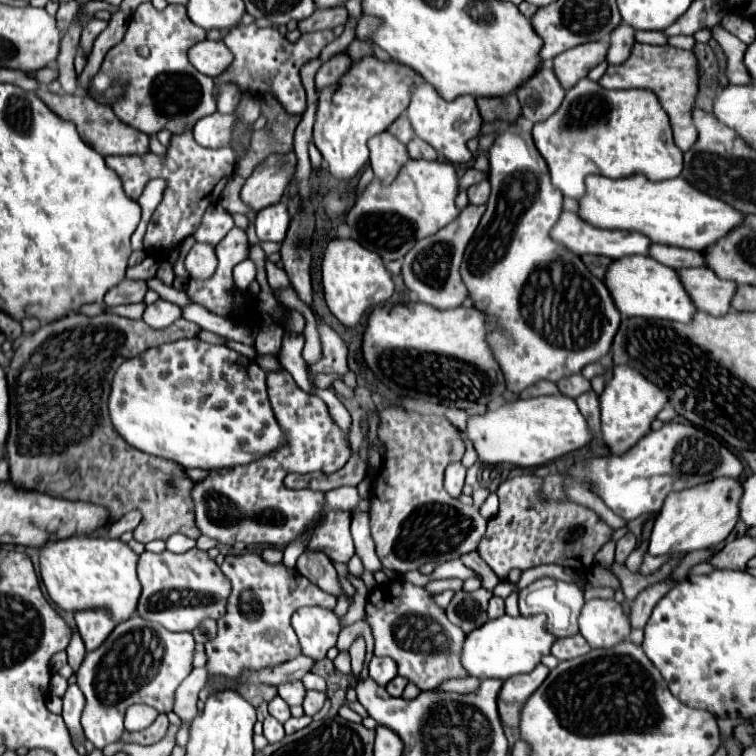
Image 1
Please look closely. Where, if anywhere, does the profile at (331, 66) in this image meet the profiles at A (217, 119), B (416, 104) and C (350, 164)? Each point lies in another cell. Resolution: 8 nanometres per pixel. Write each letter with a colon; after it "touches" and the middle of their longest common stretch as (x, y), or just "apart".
A: apart
B: apart
C: touches (337, 80)

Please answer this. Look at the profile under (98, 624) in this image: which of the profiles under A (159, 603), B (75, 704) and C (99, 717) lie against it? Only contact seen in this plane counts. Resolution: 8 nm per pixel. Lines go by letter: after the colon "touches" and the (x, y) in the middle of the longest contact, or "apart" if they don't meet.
A: apart
B: apart
C: touches (104, 641)

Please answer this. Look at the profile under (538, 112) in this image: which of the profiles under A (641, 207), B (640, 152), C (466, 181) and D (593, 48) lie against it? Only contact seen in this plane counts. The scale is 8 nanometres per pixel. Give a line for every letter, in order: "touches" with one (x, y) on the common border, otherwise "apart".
A: apart
B: touches (553, 112)
C: apart
D: touches (557, 77)

